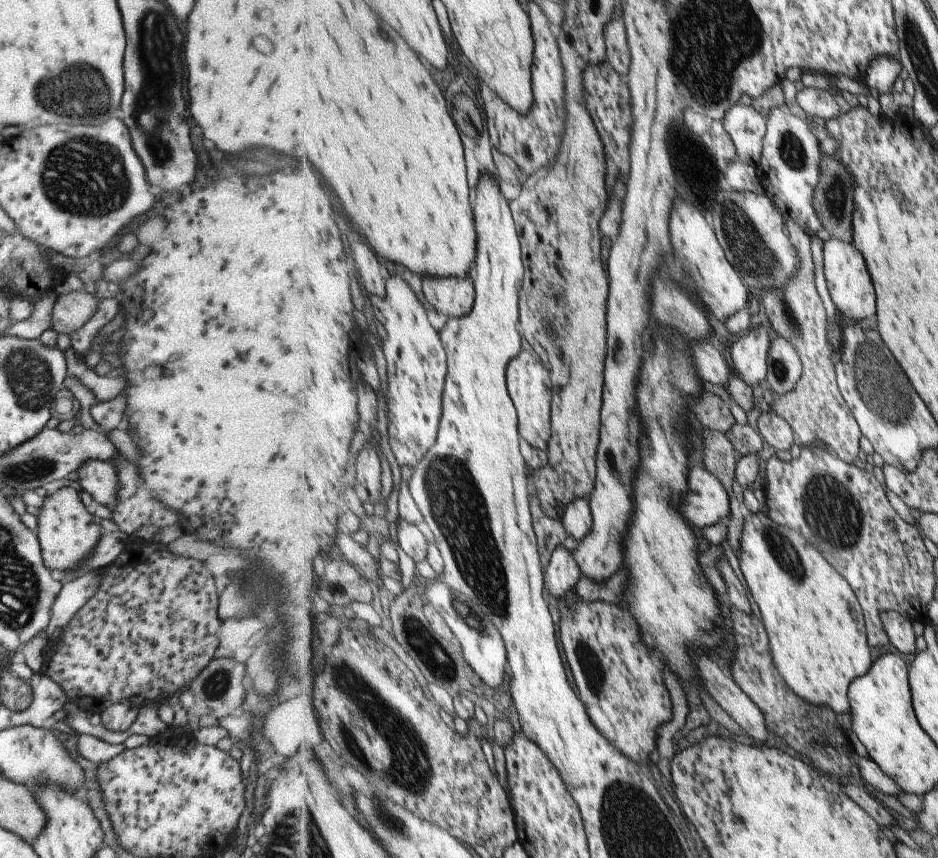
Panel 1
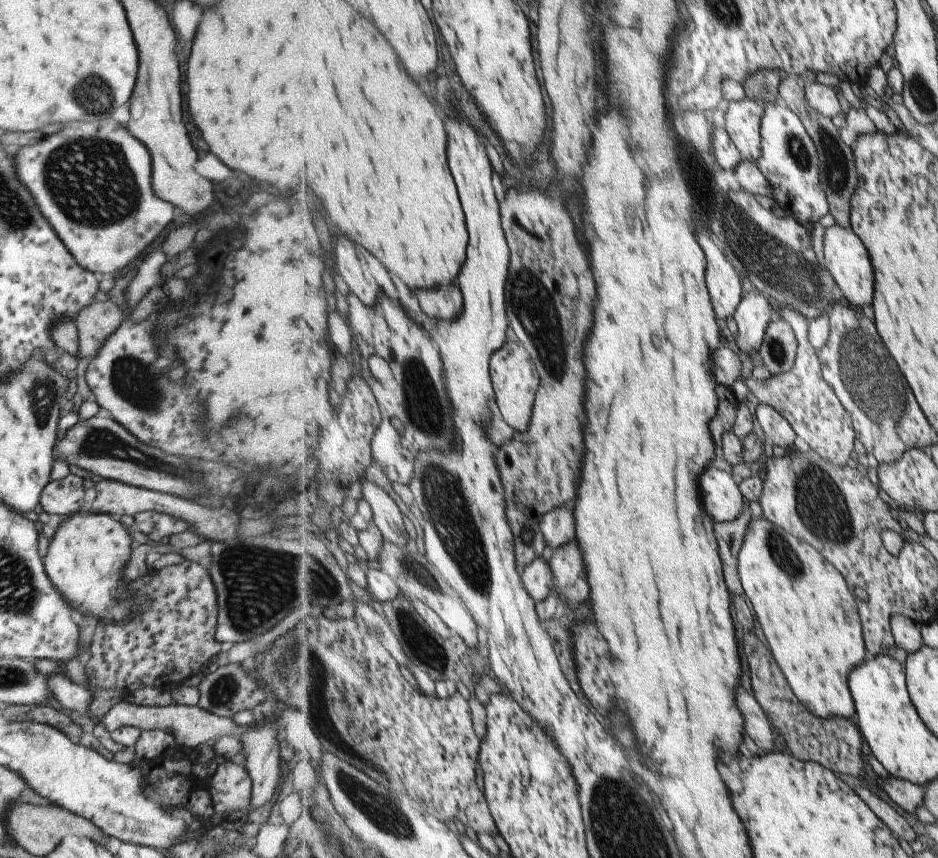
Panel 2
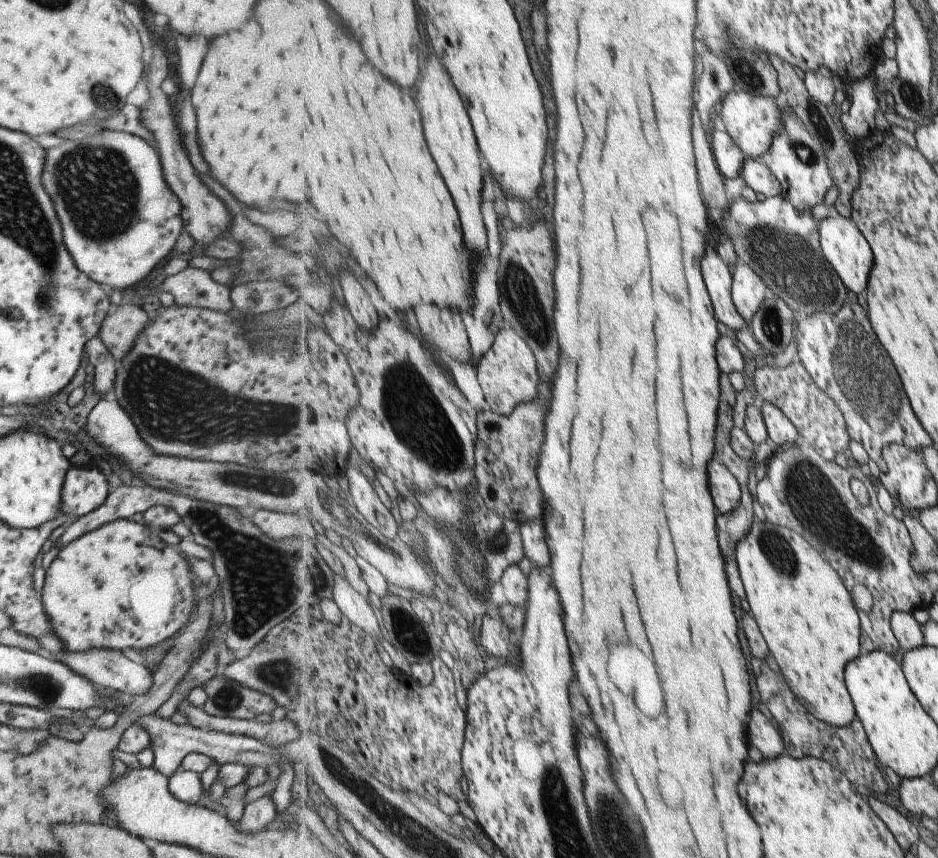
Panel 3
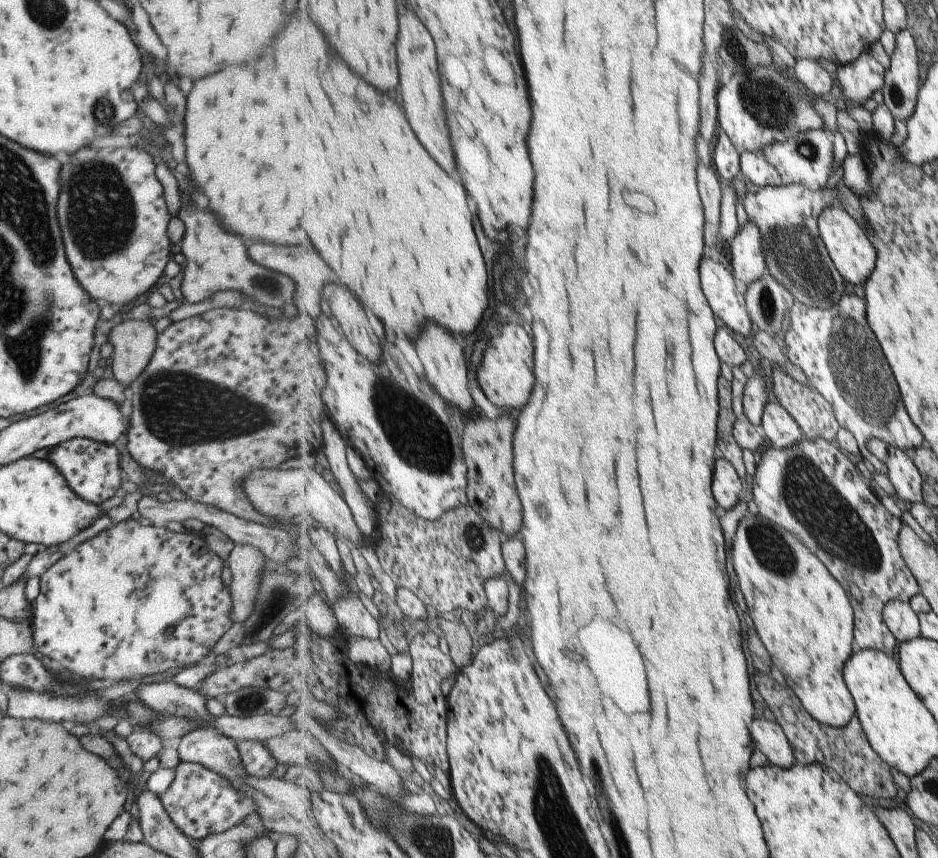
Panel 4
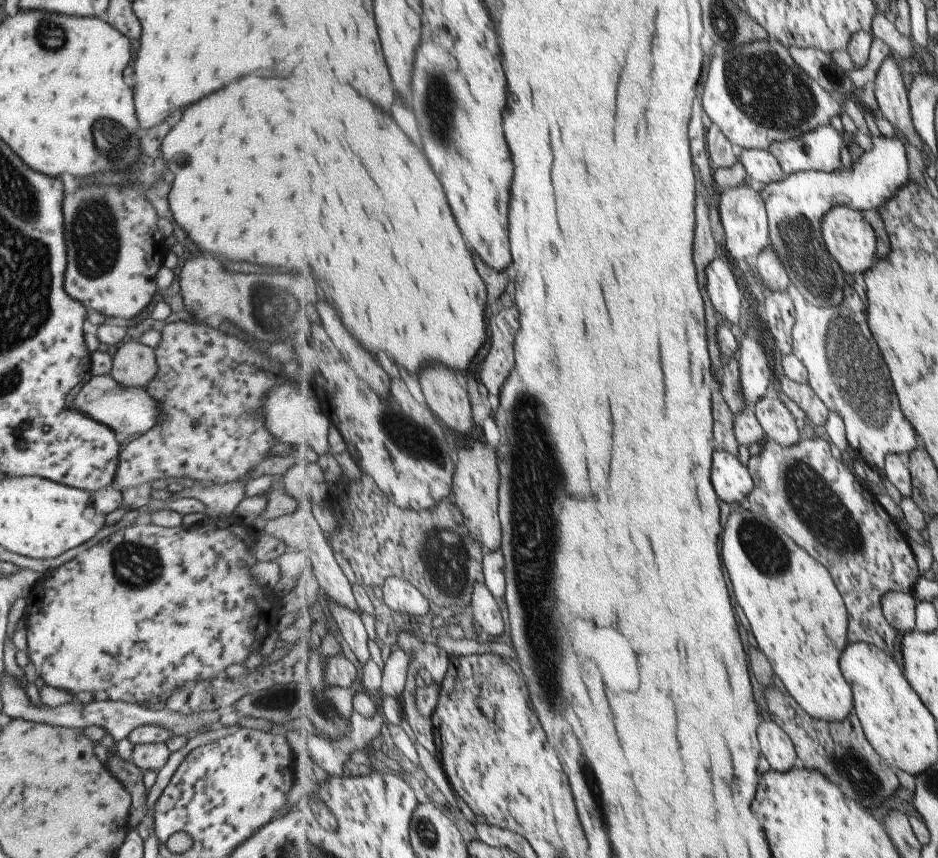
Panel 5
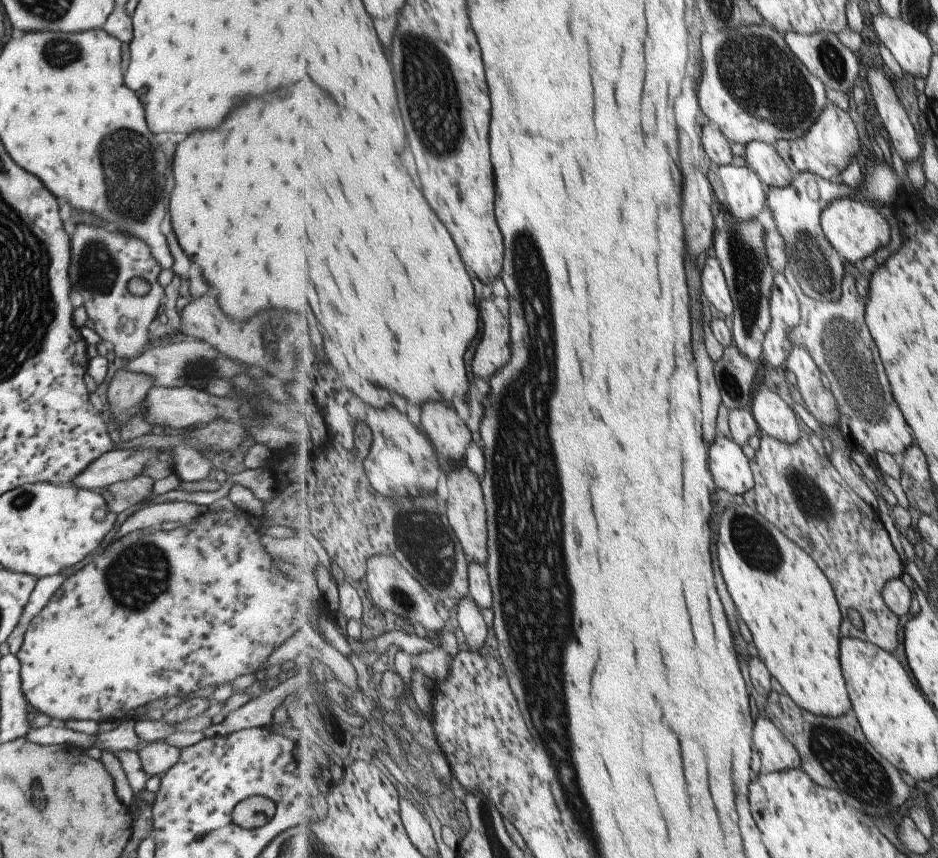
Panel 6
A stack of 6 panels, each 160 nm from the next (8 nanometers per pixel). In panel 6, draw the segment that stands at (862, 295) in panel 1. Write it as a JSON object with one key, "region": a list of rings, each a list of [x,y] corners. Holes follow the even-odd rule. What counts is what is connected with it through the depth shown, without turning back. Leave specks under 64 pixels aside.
{"region":[[[850,197],[831,202],[822,214],[822,227],[841,256],[854,264],[861,264],[876,250],[887,246],[892,241],[892,228],[877,207]]]}

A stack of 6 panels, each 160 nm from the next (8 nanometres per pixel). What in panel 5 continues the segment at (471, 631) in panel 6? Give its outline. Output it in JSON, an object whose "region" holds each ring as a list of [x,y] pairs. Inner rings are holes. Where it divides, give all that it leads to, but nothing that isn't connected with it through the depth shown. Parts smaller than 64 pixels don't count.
{"region":[[[485,581],[478,582],[474,588],[471,604],[473,617],[483,631],[495,635],[505,632],[505,618],[501,612],[498,598],[491,592]]]}

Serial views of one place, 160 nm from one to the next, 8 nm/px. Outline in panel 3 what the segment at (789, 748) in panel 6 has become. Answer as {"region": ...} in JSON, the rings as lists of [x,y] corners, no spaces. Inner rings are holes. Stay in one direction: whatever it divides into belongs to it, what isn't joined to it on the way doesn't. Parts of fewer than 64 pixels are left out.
{"region":[[[753,710],[751,714],[751,744],[757,746],[765,758],[779,758],[785,750],[783,744],[783,736],[777,730],[777,726],[761,712],[761,710]]]}

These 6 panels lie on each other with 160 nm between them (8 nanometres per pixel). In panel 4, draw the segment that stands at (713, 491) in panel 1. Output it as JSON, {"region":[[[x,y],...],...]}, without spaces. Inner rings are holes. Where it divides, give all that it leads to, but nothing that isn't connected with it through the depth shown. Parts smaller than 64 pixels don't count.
{"region":[[[728,460],[717,462],[717,472],[715,472],[715,498],[719,498],[719,504],[723,508],[733,508],[739,504],[739,494],[741,494],[741,478],[737,468]]]}

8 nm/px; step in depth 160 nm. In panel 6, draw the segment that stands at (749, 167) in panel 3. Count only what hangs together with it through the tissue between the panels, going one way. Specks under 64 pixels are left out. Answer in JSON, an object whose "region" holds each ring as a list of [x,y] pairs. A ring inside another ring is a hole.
{"region":[[[753,141],[746,146],[745,162],[768,187],[786,187],[794,176],[774,145]]]}

